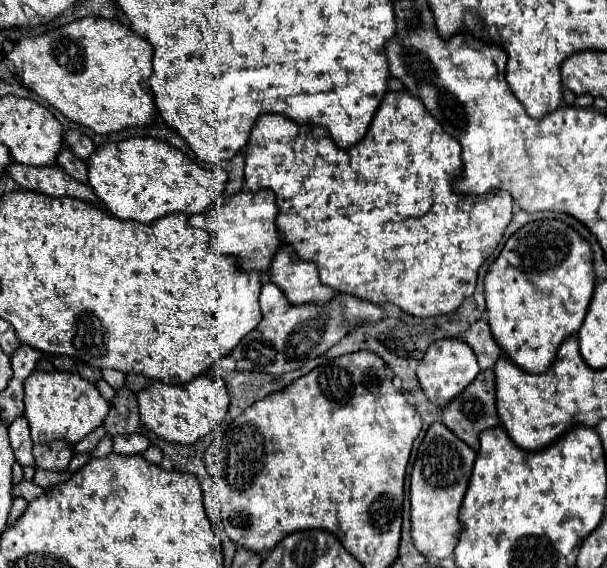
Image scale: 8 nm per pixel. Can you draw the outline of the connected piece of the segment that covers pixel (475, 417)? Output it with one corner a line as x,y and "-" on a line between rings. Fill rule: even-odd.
493,370
479,372
479,376
443,410
443,424
451,432
455,432
461,440
465,440
465,444
469,444
473,450
479,450
479,434
499,424
499,416
495,408
495,372

